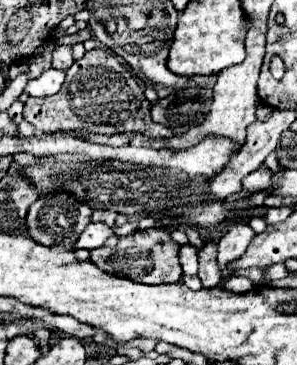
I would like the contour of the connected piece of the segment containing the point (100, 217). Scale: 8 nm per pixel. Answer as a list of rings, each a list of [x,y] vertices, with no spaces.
[[[94,210],[94,214],[92,214],[92,222],[104,222],[104,224],[108,224],[108,226],[112,228],[116,216],[118,216],[118,214],[112,212],[112,210]]]

